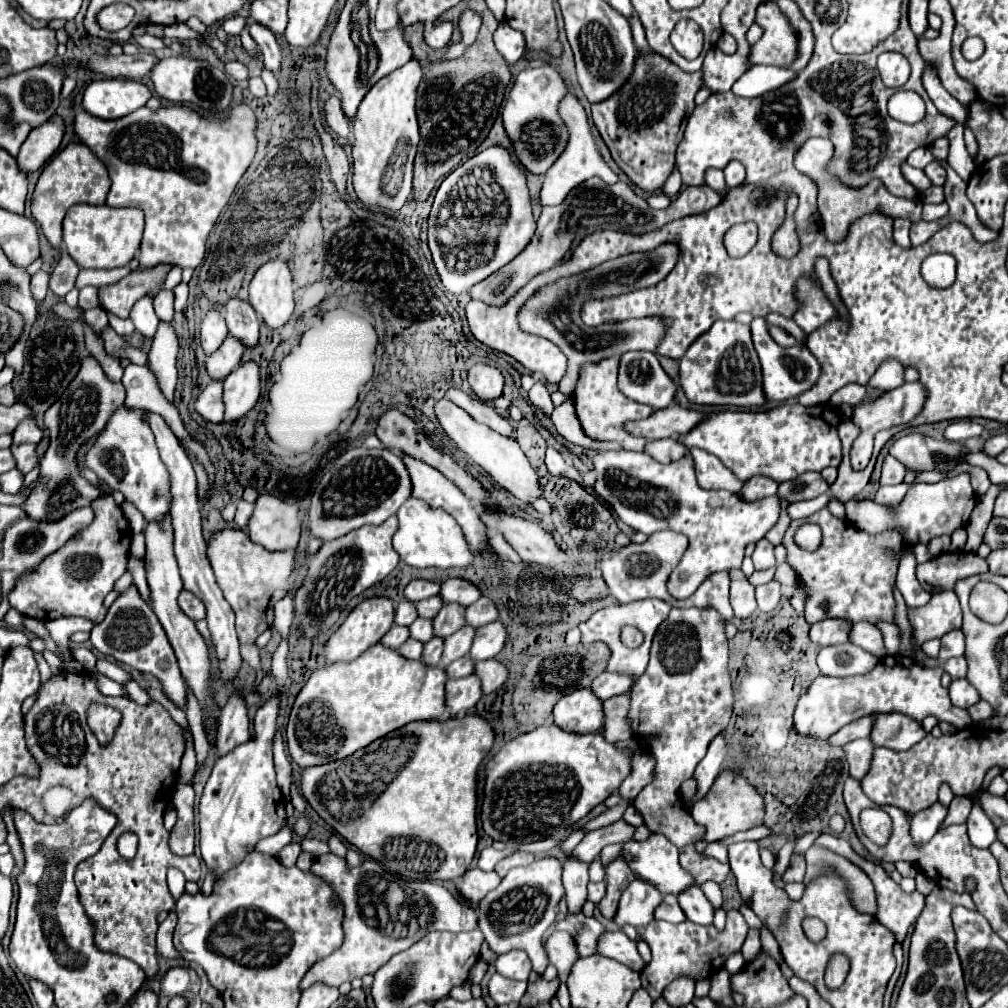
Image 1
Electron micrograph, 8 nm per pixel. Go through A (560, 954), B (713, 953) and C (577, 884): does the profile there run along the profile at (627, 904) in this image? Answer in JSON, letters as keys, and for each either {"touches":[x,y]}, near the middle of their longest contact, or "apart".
{"A":"apart","B":{"touches":[647,925]},"C":"apart"}

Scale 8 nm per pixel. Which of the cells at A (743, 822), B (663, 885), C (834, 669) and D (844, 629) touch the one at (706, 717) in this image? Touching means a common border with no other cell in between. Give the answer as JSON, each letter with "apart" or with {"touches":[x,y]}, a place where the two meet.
{"A":{"touches":[698,823]},"B":{"touches":[667,839]},"C":"apart","D":"apart"}

